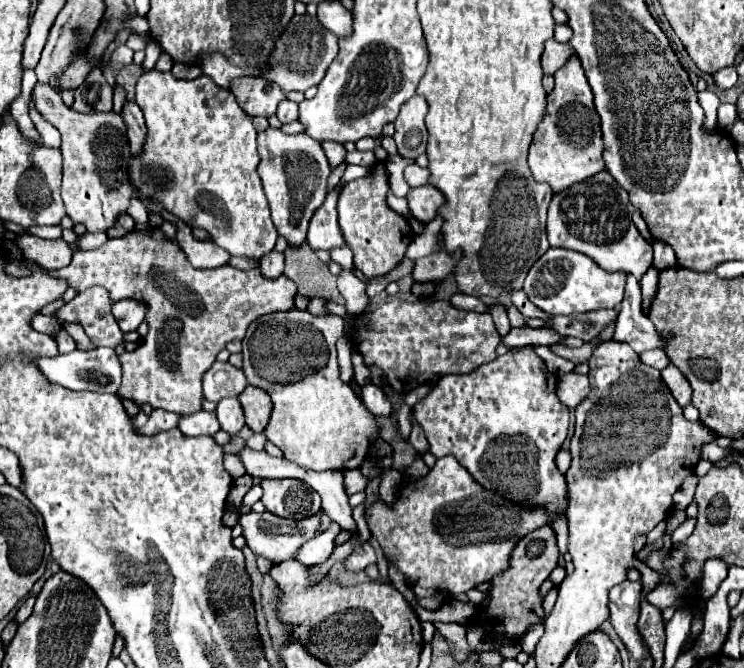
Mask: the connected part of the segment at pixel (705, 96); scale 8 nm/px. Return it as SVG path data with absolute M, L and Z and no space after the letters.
M700 91L698 93L698 103L704 109L704 131L716 131L718 123L716 123L716 109L720 105L720 99L716 93L712 91Z

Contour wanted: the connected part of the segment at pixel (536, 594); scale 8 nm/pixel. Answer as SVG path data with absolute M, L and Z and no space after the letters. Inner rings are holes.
M544 525L528 533L524 539L516 543L510 555L508 571L502 571L500 575L496 575L496 579L490 581L490 589L486 591L486 595L490 597L490 605L480 609L477 616L477 624L484 629L491 640L502 635L510 639L520 639L526 631L544 621L540 585L558 565L558 555L560 553L556 547L556 533L550 525Z

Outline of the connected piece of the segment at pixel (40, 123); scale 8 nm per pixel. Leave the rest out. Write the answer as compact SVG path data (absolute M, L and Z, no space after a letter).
M32 96L29 104L29 115L37 131L44 140L44 145L59 149L61 146L61 135L59 131L50 122L43 119L42 116L38 113L35 108Z

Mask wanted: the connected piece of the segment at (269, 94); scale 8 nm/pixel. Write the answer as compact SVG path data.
M252 77L234 79L232 93L234 93L238 105L250 117L254 117L254 115L272 117L276 113L278 103L282 99L286 99L286 93L276 83L268 83L266 79L252 79Z

